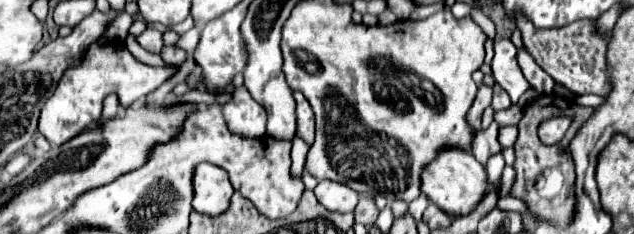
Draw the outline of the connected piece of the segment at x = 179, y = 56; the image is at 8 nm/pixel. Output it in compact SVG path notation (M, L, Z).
M164 45L160 56L166 63L180 66L186 60L187 54L180 48Z

